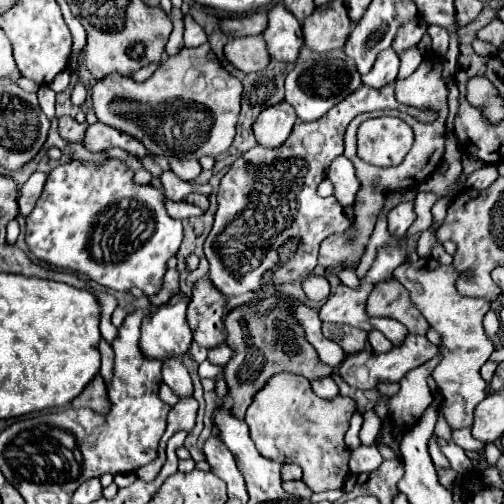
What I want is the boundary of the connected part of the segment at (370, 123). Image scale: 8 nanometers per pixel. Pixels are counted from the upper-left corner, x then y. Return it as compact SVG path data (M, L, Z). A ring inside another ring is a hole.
M382 116L382 118L372 118L360 124L358 128L358 156L374 166L399 165L405 155L409 152L414 142L414 132L412 128L400 120L400 118L390 118L390 116ZM372 150L382 150L382 156L372 156Z

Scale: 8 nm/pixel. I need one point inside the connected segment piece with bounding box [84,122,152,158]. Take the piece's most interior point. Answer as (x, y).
(98, 138)

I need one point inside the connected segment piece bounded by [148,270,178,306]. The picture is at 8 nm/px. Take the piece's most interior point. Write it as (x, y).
(170, 286)

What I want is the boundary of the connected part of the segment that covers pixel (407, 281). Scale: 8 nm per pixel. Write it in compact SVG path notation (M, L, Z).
M420 258L418 262L404 262L394 270L394 278L408 288L412 302L420 308L424 318L440 332L440 364L432 372L444 404L440 412L444 414L450 428L470 428L472 412L478 402L486 398L488 384L484 382L480 368L494 352L494 342L488 338L482 318L490 310L490 302L484 298L468 298L456 290L456 272L452 266L444 266L438 260Z

